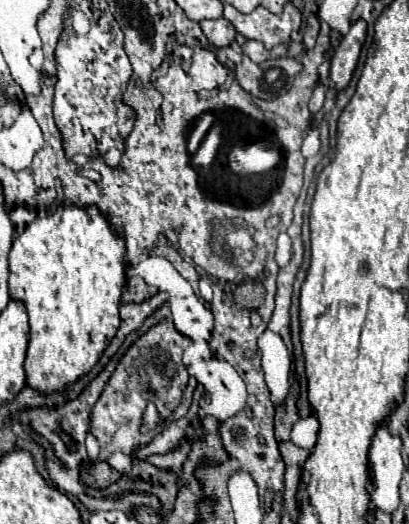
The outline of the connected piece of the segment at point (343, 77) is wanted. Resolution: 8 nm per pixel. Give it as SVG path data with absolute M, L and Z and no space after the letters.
M361 18L355 20L351 24L351 30L345 36L341 36L339 46L333 52L331 80L335 82L337 90L343 90L353 76L353 70L357 66L359 52L361 52L361 40L365 40L365 32L367 32L365 20L361 20Z

